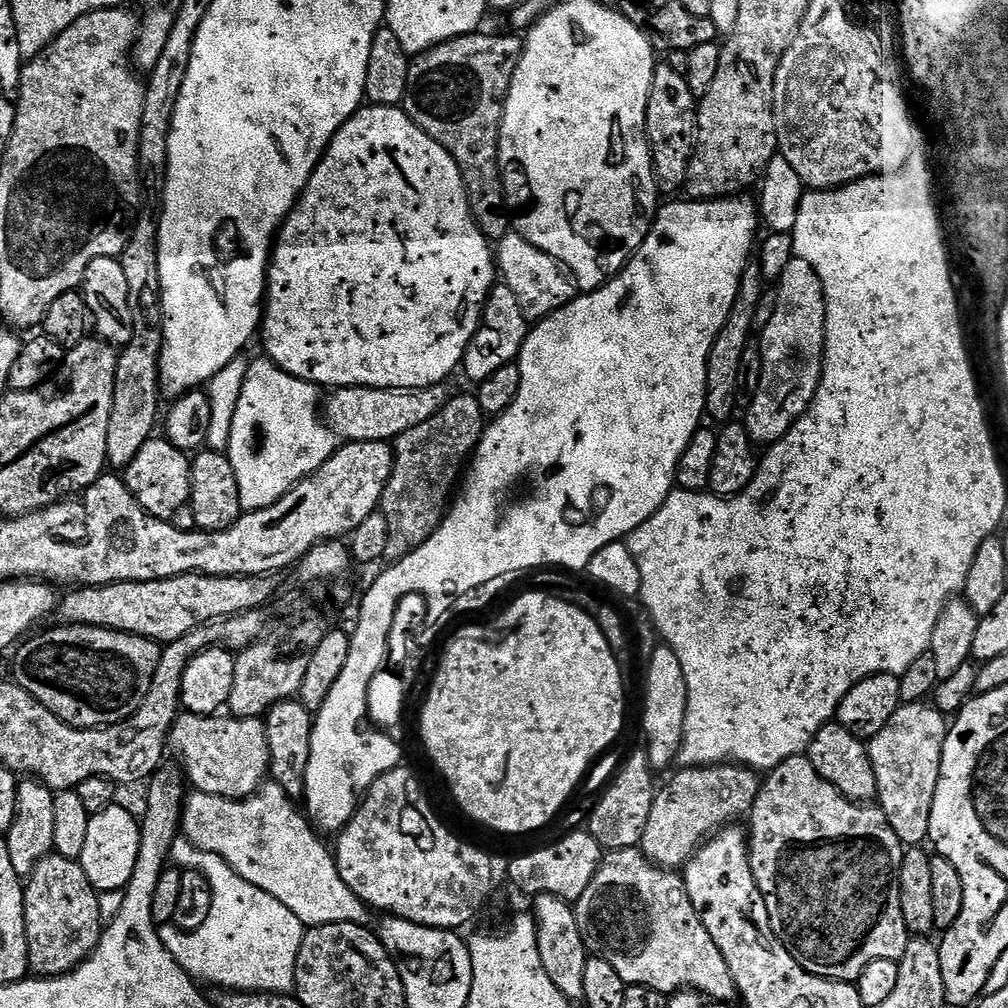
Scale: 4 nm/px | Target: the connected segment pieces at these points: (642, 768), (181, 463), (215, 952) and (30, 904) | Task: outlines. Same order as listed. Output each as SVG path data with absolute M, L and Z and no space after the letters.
M647 751L632 752L624 760L624 765L620 768L620 773L612 780L612 785L604 792L604 797L596 804L596 809L592 812L586 824L586 831L593 836L600 847L608 852L617 852L627 848L639 848L642 842L642 834L646 834L646 822L650 819L650 806L654 806L658 783L654 777L654 769L648 761Z
M166 438L148 440L146 446L142 446L142 450L138 450L134 462L130 462L130 466L123 469L122 479L124 485L130 490L130 494L134 494L134 498L142 506L142 510L146 510L148 515L156 520L171 522L174 514L178 514L178 510L189 507L188 499L192 493L192 462L190 456L189 453L178 450Z
M177 838L173 842L170 860L181 870L197 868L199 872L206 874L212 891L210 918L206 918L206 926L198 926L198 930L193 932L184 932L175 926L164 926L159 929L166 950L170 950L178 966L182 966L182 970L186 970L193 980L205 985L213 984L216 990L291 993L296 986L296 959L302 946L306 925L294 913L286 910L286 906L282 906L278 898L246 882L246 878L239 876L218 854L210 854L206 850L195 848L189 840Z
M55 854L42 858L24 884L24 921L28 943L28 966L37 977L65 976L96 949L102 921L99 895L79 860Z

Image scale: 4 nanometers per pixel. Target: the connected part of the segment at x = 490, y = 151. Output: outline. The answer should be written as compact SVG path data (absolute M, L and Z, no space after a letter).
M477 30L471 36L447 40L420 53L408 65L408 89L402 105L409 118L454 158L462 174L472 217L482 234L492 242L499 242L510 231L510 216L508 220L508 208L504 205L504 184L500 181L500 123L516 64L524 52L523 39L516 36L487 36L484 30Z

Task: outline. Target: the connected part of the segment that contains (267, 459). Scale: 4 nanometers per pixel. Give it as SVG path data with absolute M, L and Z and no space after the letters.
M261 358L249 363L226 449L234 466L234 478L238 478L240 506L244 512L262 510L278 502L335 454L338 437L322 415L320 392L317 385L288 374L273 360Z

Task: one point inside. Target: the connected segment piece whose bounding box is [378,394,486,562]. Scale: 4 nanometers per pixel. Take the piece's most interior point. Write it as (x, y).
(426, 461)

